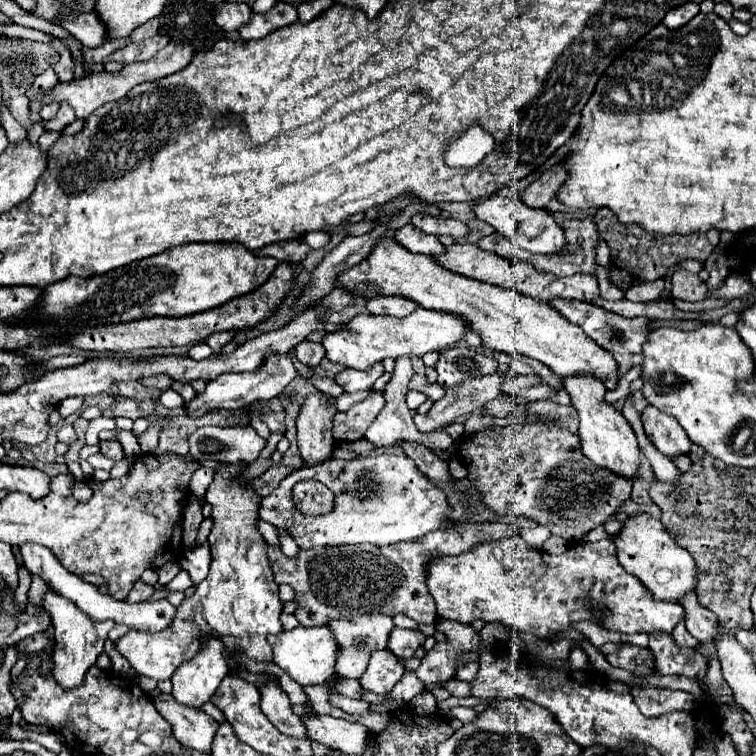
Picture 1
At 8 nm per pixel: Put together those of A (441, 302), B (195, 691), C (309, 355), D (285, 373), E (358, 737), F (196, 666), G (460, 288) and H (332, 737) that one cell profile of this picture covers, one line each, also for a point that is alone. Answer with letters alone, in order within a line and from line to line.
A G
B F
C
D
E H

